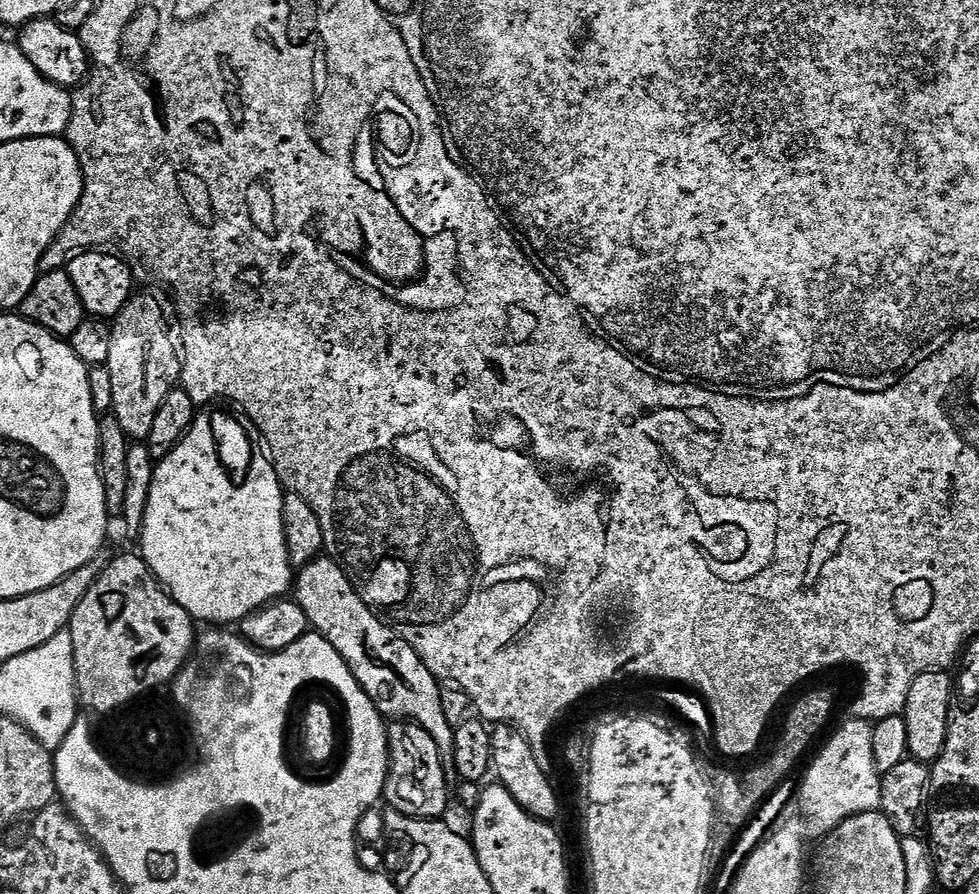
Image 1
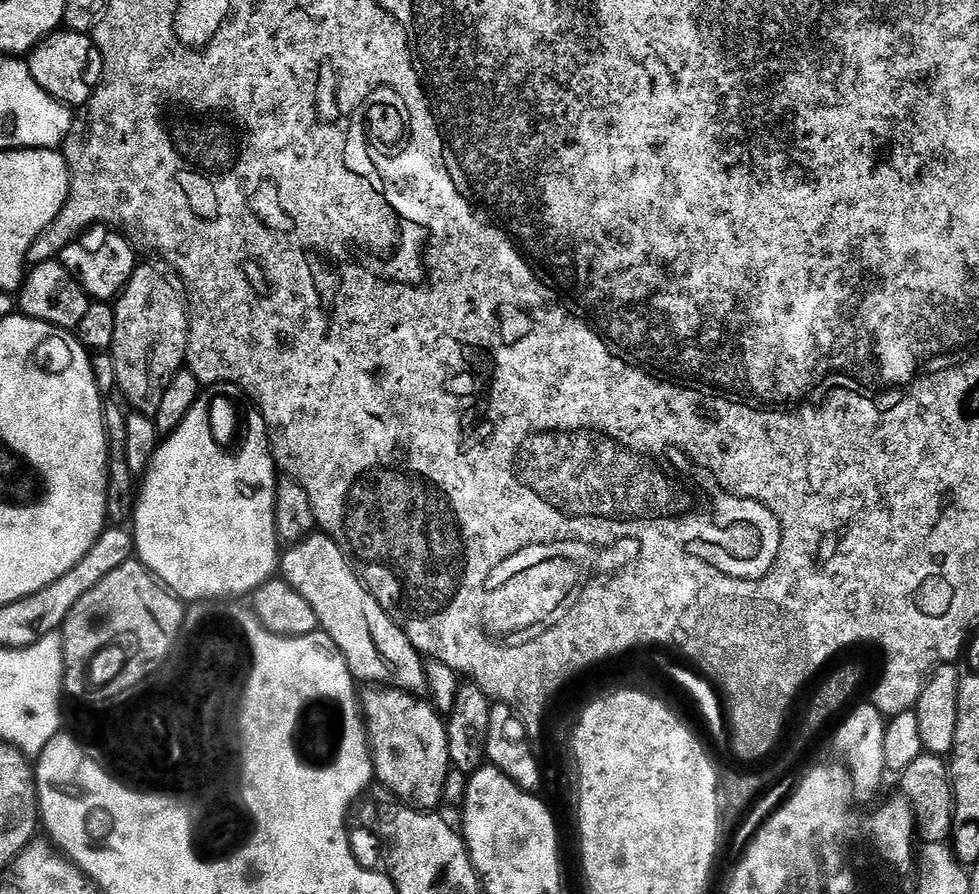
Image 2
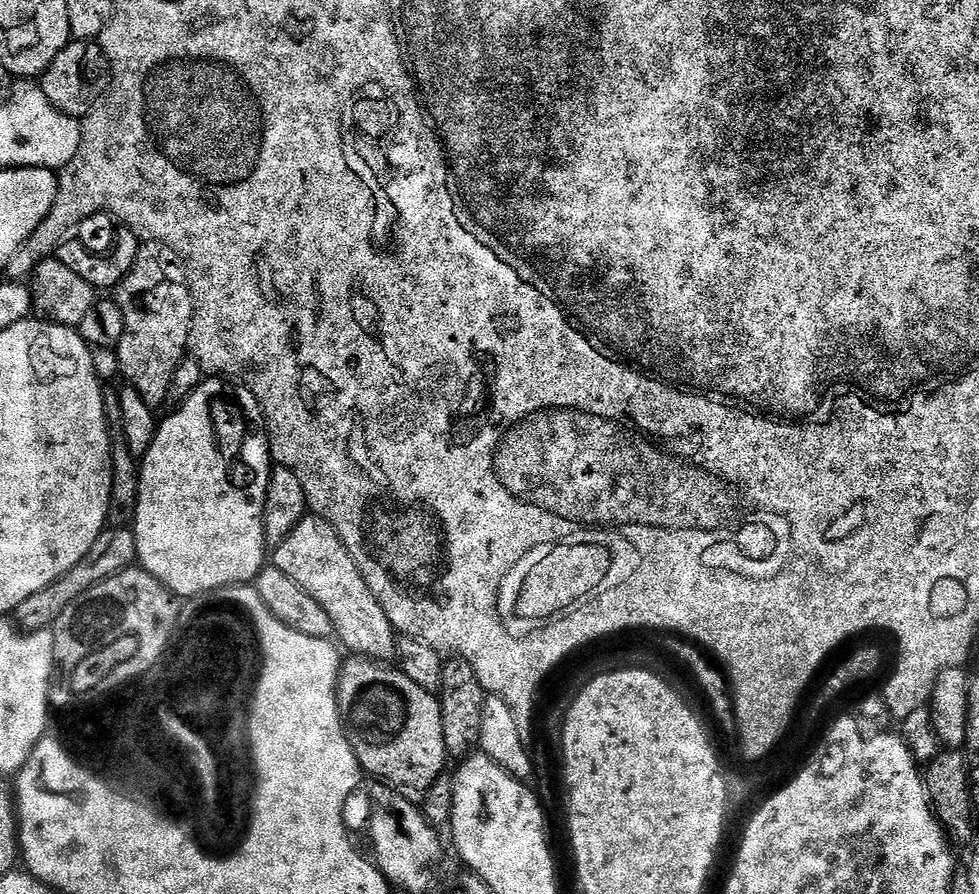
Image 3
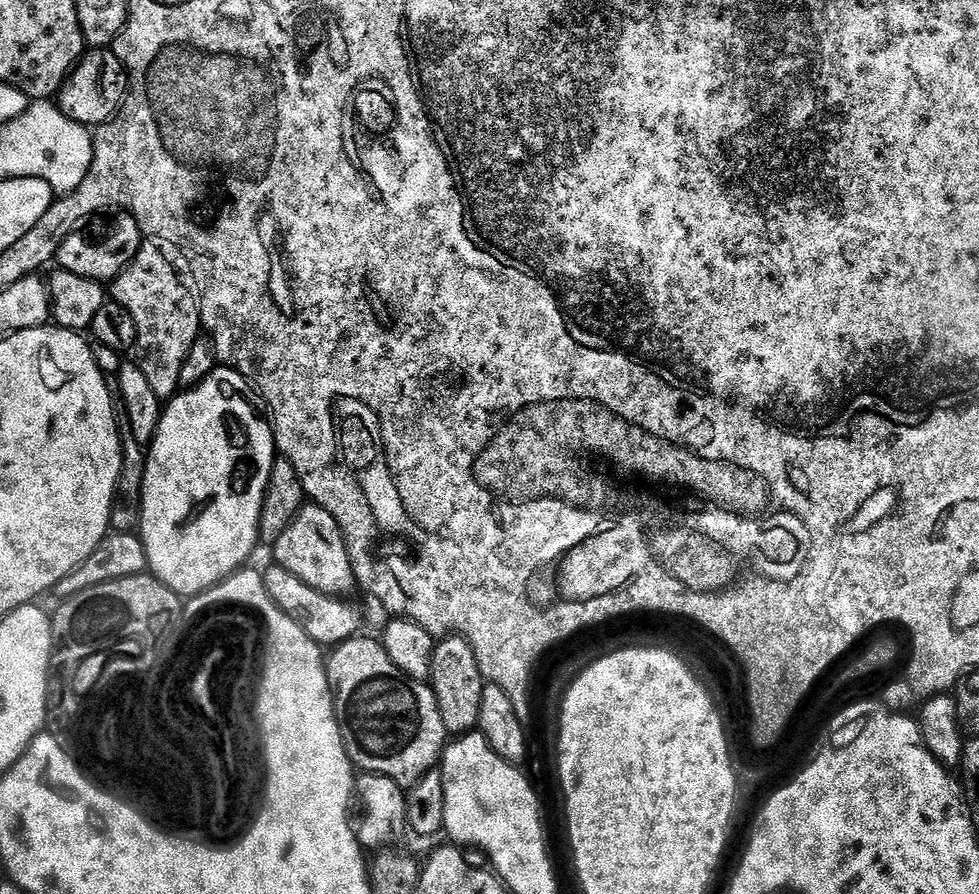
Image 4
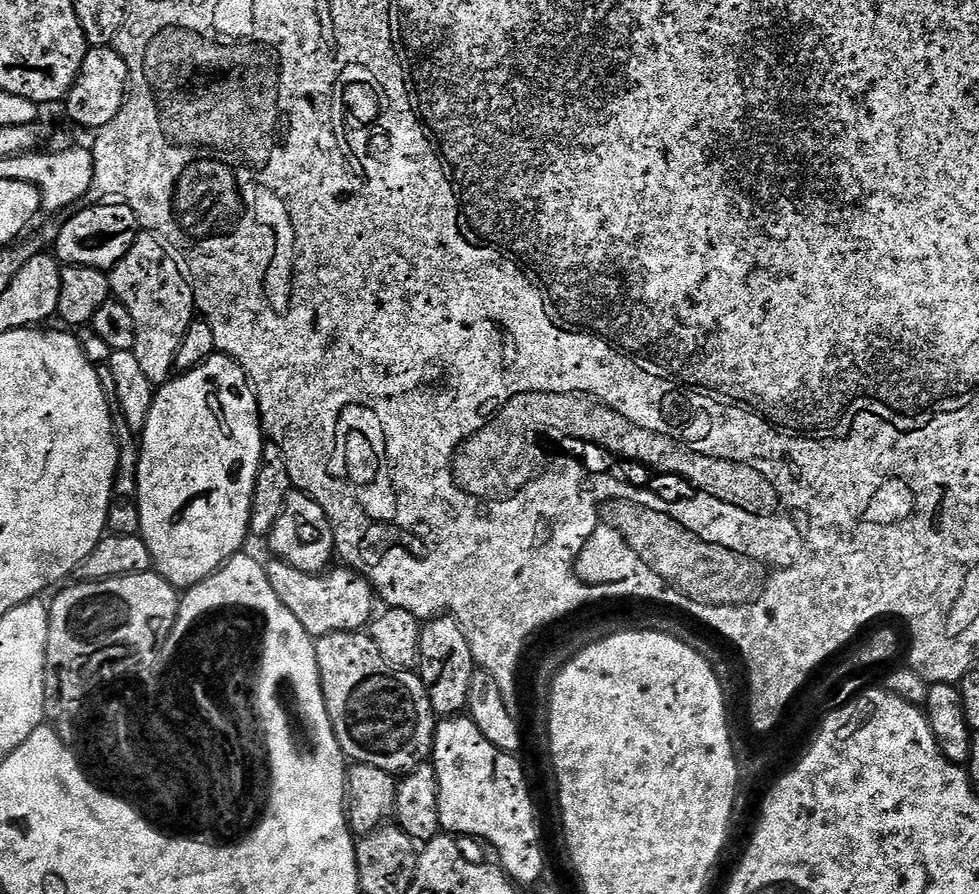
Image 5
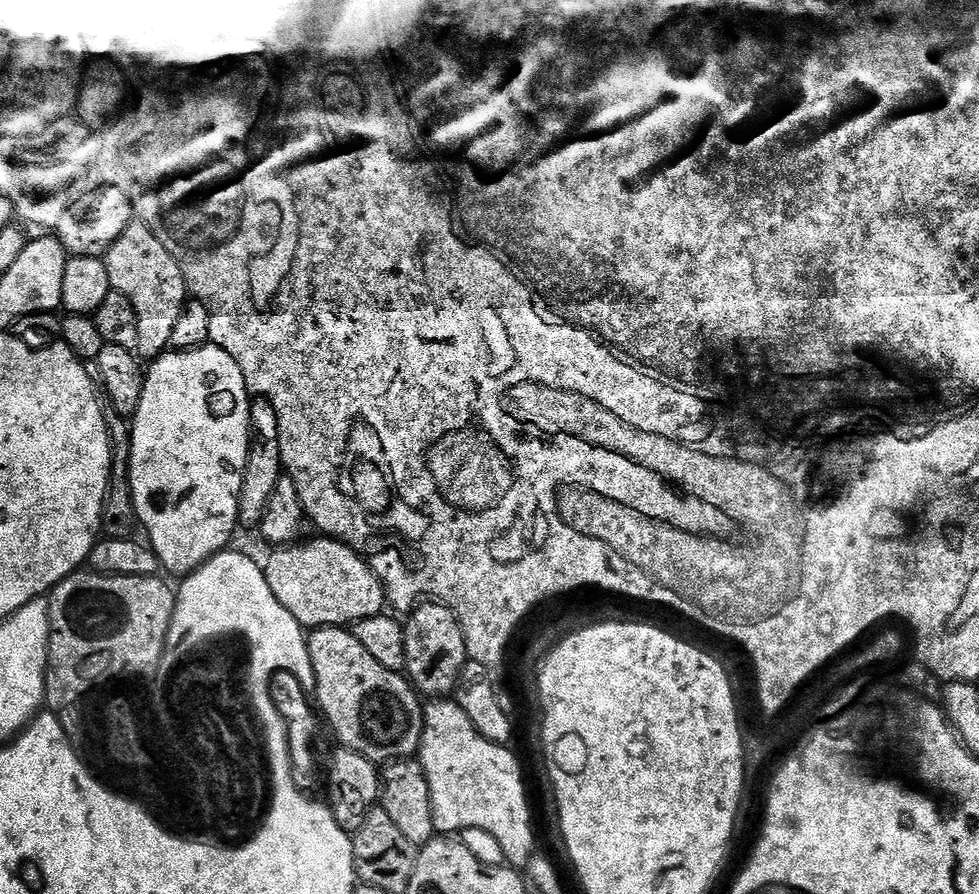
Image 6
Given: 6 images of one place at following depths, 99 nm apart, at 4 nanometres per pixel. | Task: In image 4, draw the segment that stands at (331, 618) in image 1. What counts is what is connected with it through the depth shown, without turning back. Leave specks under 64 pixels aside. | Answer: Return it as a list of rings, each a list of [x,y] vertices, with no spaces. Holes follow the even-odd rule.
[[[311,502],[305,503],[299,514],[290,522],[290,526],[286,526],[286,530],[282,530],[282,538],[278,538],[278,542],[274,545],[274,552],[276,552],[275,563],[281,564],[283,568],[290,570],[290,574],[294,574],[294,578],[302,578],[302,582],[306,582],[306,586],[310,586],[322,594],[347,598],[346,596],[350,595],[352,591],[357,591],[356,575],[350,562],[348,545],[344,543],[344,534],[340,531],[338,522],[334,522],[334,518],[322,506]]]

